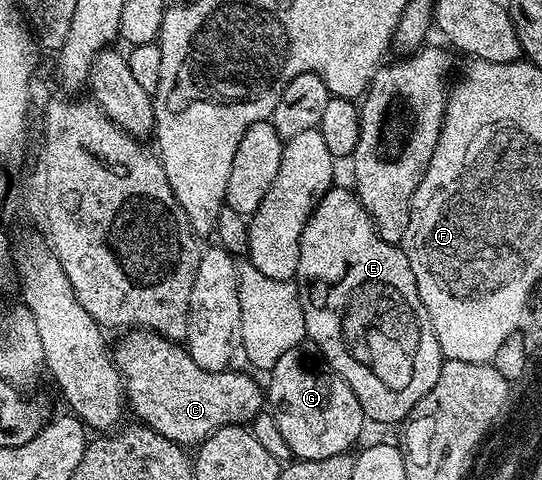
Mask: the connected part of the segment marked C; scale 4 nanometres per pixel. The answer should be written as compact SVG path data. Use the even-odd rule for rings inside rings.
M136 330L131 333L132 340L120 340L114 344L114 359L116 369L124 377L124 395L127 407L137 421L153 428L158 434L170 438L175 444L181 446L199 446L210 434L214 434L219 428L225 428L231 424L241 426L251 425L252 420L265 407L266 396L260 388L244 372L211 372L202 370L198 362L188 353L187 347L181 346L165 336L159 336L156 332Z

